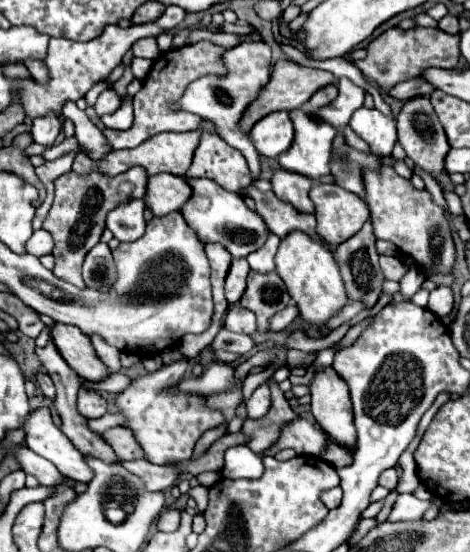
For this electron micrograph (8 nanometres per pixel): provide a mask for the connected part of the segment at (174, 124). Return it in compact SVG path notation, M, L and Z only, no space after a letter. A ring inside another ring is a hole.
M198 42L198 44L188 44L182 48L172 48L168 52L162 52L160 58L154 60L152 70L148 72L142 90L134 96L134 124L132 128L124 132L116 132L106 128L104 134L108 142L112 144L112 150L122 150L122 148L136 148L142 144L142 140L158 134L158 132L188 132L192 128L200 126L200 116L192 116L190 112L180 112L172 110L170 104L180 100L180 96L186 90L186 84L204 76L204 74L222 74L224 66L220 62L220 56L224 54L224 48L214 46L210 42Z

